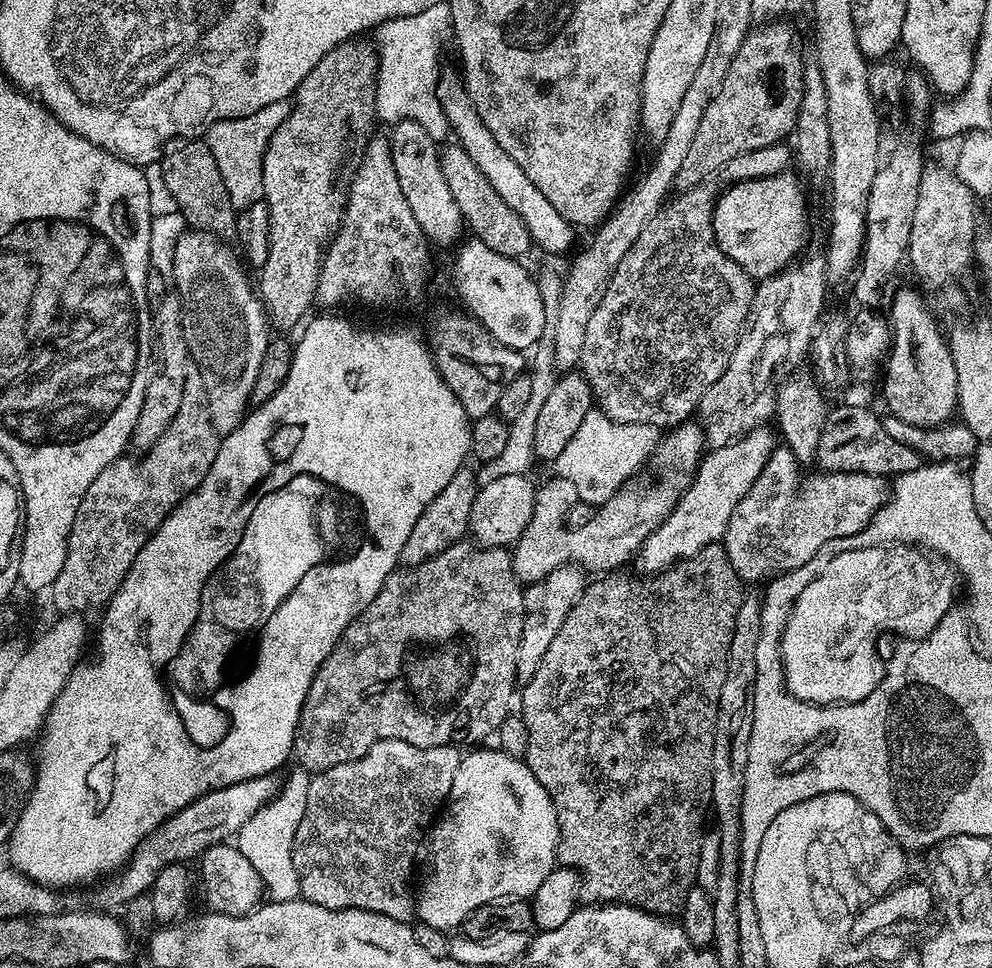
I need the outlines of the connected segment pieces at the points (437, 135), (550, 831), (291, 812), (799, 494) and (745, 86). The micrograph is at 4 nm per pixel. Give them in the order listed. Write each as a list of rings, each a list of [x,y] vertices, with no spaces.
[[[437,2],[434,6],[426,6],[418,14],[406,14],[402,18],[394,18],[382,22],[374,29],[374,43],[376,55],[380,58],[378,74],[376,75],[376,118],[377,121],[386,122],[391,126],[403,120],[413,120],[430,134],[437,142],[449,139],[450,129],[448,119],[440,105],[440,99],[436,93],[436,87],[442,75],[440,69],[440,55],[444,52],[444,39],[449,39],[452,27],[452,15],[450,6],[446,2]]]
[[[499,750],[472,752],[469,756],[467,753],[460,761],[458,774],[454,774],[454,786],[450,786],[448,799],[443,805],[438,819],[431,825],[430,831],[426,836],[426,851],[422,856],[422,864],[424,860],[424,877],[420,880],[420,888],[418,884],[414,892],[415,919],[419,923],[425,923],[427,926],[441,930],[449,930],[448,928],[459,929],[463,925],[464,919],[474,910],[478,910],[478,906],[486,906],[495,900],[532,897],[538,890],[538,886],[542,886],[542,882],[546,882],[546,874],[550,874],[552,869],[557,867],[556,847],[559,841],[560,827],[554,810],[554,802],[550,802],[550,794],[546,794],[542,782],[538,782],[538,778],[534,778],[534,774],[528,769],[527,763],[523,759],[507,756],[505,752]]]
[[[293,767],[293,772],[289,774],[280,785],[280,791],[276,797],[242,830],[234,837],[234,846],[254,866],[258,872],[258,878],[264,884],[264,890],[269,901],[273,900],[294,900],[300,896],[300,883],[298,882],[298,870],[294,870],[294,834],[298,830],[298,822],[302,822],[302,814],[306,814],[306,794],[308,793],[309,773],[303,768]]]
[[[778,446],[770,454],[762,474],[750,486],[750,490],[738,502],[734,514],[730,514],[730,522],[726,526],[726,534],[722,541],[724,552],[728,555],[730,566],[740,575],[741,580],[767,581],[777,570],[789,572],[802,566],[826,542],[834,538],[846,538],[863,530],[870,518],[887,504],[890,495],[890,484],[883,476],[871,476],[861,472],[829,472],[820,476],[808,476],[800,484],[802,465],[786,446]]]
[[[764,24],[761,28],[753,27],[742,46],[738,46],[738,54],[734,54],[730,70],[726,70],[722,90],[718,90],[714,102],[710,102],[710,106],[706,108],[706,114],[702,114],[702,123],[698,125],[691,145],[686,150],[682,167],[678,169],[675,187],[683,190],[711,181],[715,172],[723,173],[730,158],[738,158],[738,154],[746,154],[750,150],[762,150],[762,146],[778,144],[791,137],[798,118],[798,106],[804,93],[805,67],[806,61],[800,57],[800,40],[790,25]]]

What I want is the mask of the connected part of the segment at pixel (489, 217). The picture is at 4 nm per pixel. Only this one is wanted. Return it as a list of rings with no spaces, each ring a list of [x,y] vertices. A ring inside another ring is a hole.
[[[455,142],[445,143],[440,148],[440,165],[442,174],[446,174],[446,186],[450,186],[450,194],[454,194],[454,202],[458,202],[458,210],[464,216],[467,231],[475,239],[486,242],[486,246],[490,246],[490,250],[503,256],[509,256],[511,260],[515,261],[519,261],[520,256],[526,255],[528,251],[533,251],[534,245],[530,230],[526,230],[526,222],[522,222],[522,218],[518,218],[518,214],[514,214],[514,210],[510,210],[510,206],[506,206],[506,201],[498,195],[498,190],[494,190],[494,186],[490,186],[486,174],[482,174],[482,170],[478,170],[478,166],[474,166],[474,158],[470,158],[470,154],[466,154],[464,148]]]

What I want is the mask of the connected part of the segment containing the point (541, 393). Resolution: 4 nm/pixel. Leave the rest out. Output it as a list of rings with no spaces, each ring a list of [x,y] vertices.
[[[544,264],[540,268],[540,273],[535,273],[534,279],[538,286],[538,294],[542,305],[542,332],[539,342],[534,346],[534,351],[530,356],[530,375],[533,380],[531,387],[530,402],[526,402],[526,410],[518,414],[510,422],[510,438],[506,438],[506,446],[498,458],[487,461],[483,465],[484,476],[489,480],[505,476],[506,474],[525,474],[529,471],[528,467],[534,464],[536,460],[536,451],[534,450],[534,426],[538,426],[538,410],[542,410],[542,402],[550,398],[550,390],[554,390],[554,382],[558,375],[558,369],[554,362],[554,346],[551,336],[558,326],[558,302],[562,302],[562,290],[564,289],[564,276],[556,268]]]

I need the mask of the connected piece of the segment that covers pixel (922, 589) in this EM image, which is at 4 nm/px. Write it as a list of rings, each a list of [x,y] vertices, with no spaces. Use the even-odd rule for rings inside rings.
[[[897,543],[838,554],[792,604],[792,613],[780,638],[780,656],[784,659],[784,682],[788,691],[811,704],[853,704],[866,698],[876,678],[862,680],[866,676],[854,676],[850,666],[852,656],[864,650],[877,652],[876,639],[883,632],[897,632],[904,636],[900,638],[926,634],[934,630],[948,609],[953,607],[951,586],[944,584],[943,574],[927,558],[919,547]]]

